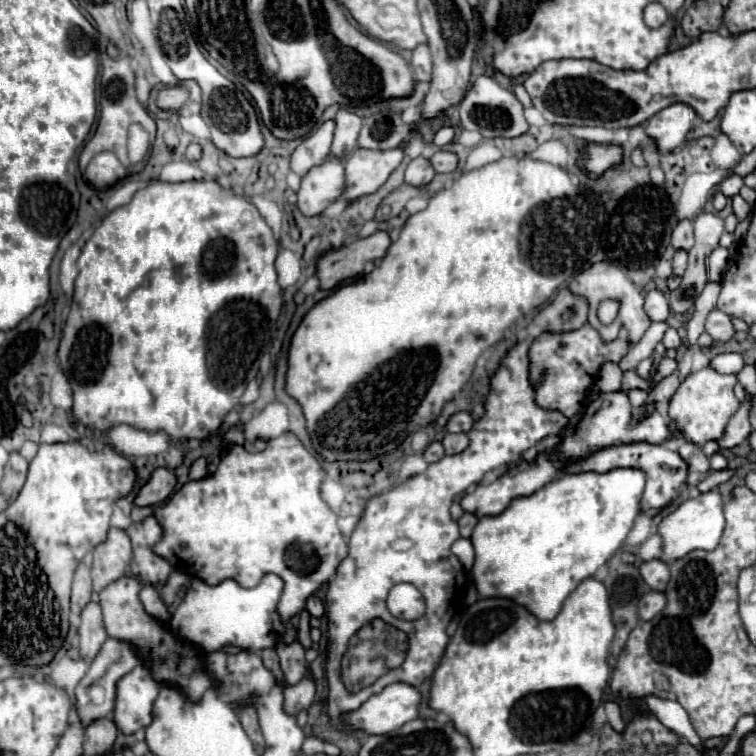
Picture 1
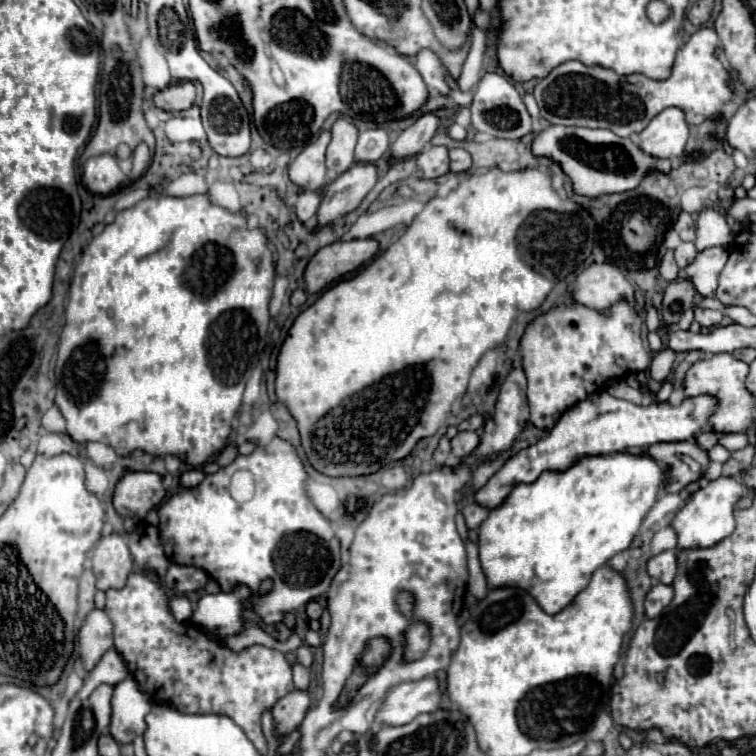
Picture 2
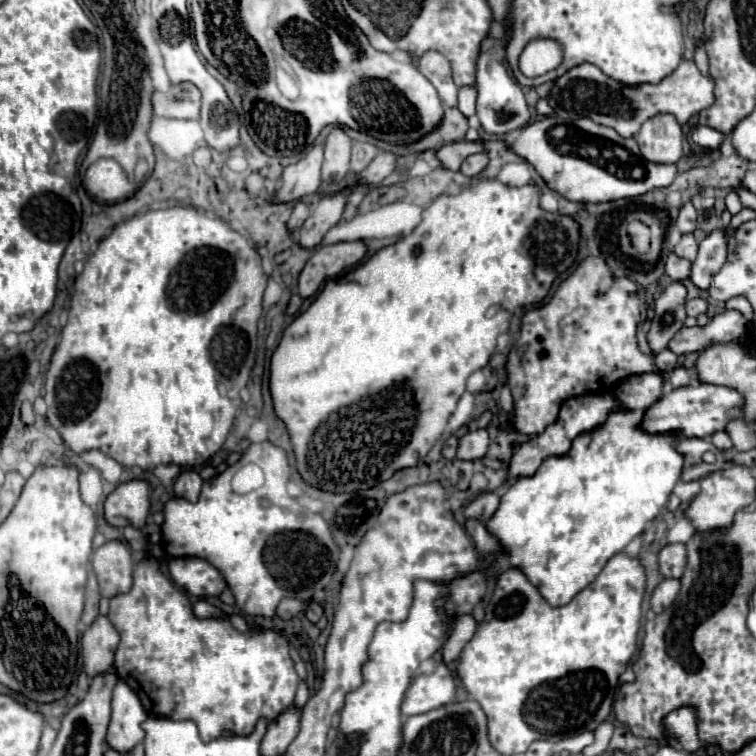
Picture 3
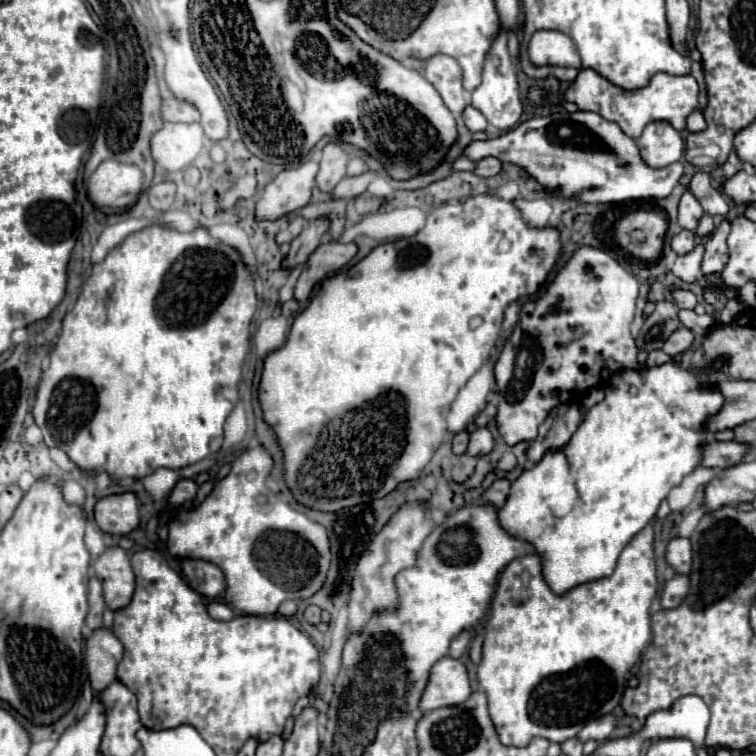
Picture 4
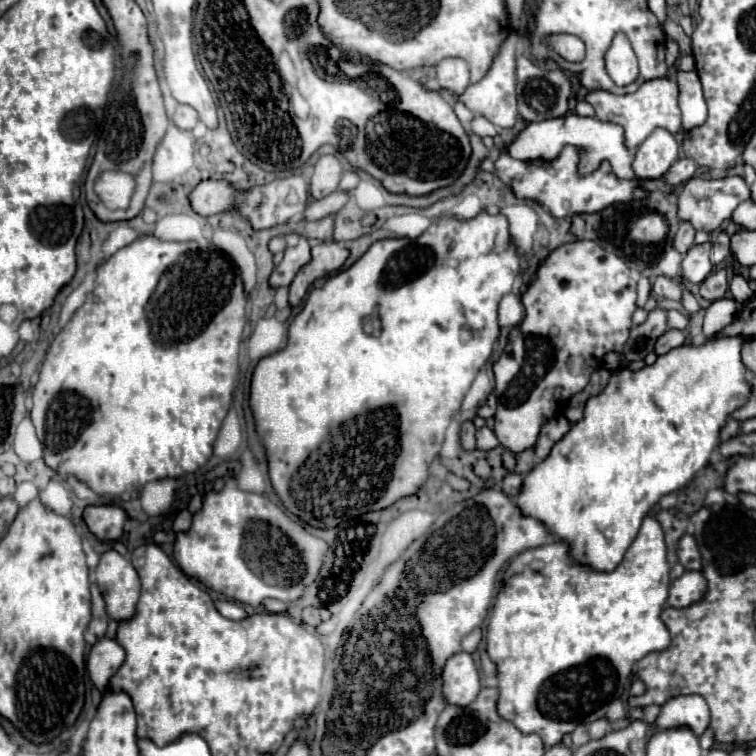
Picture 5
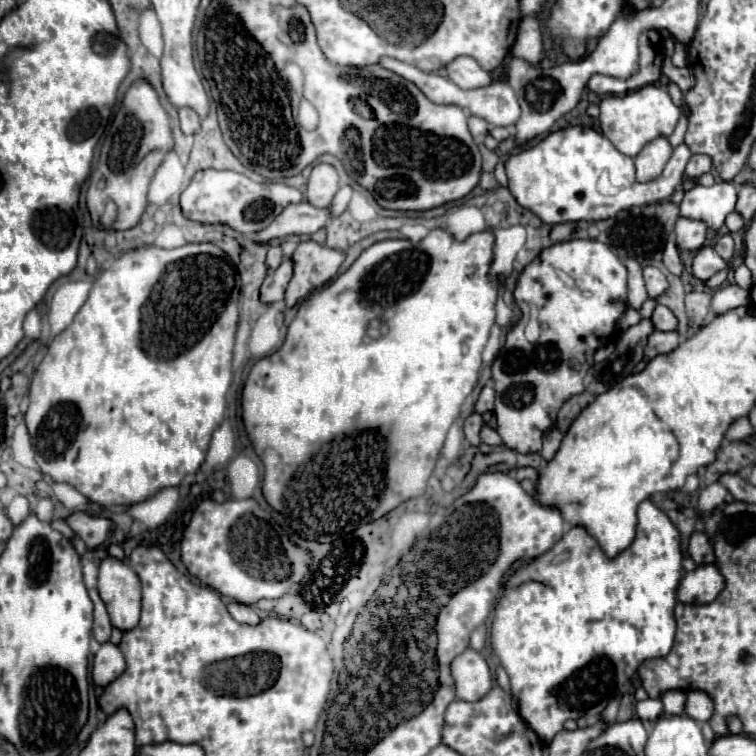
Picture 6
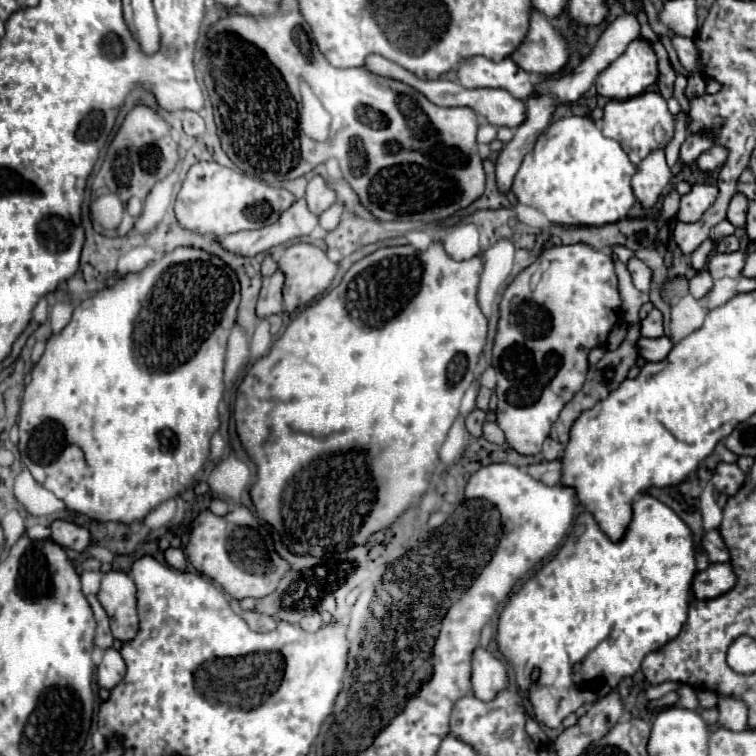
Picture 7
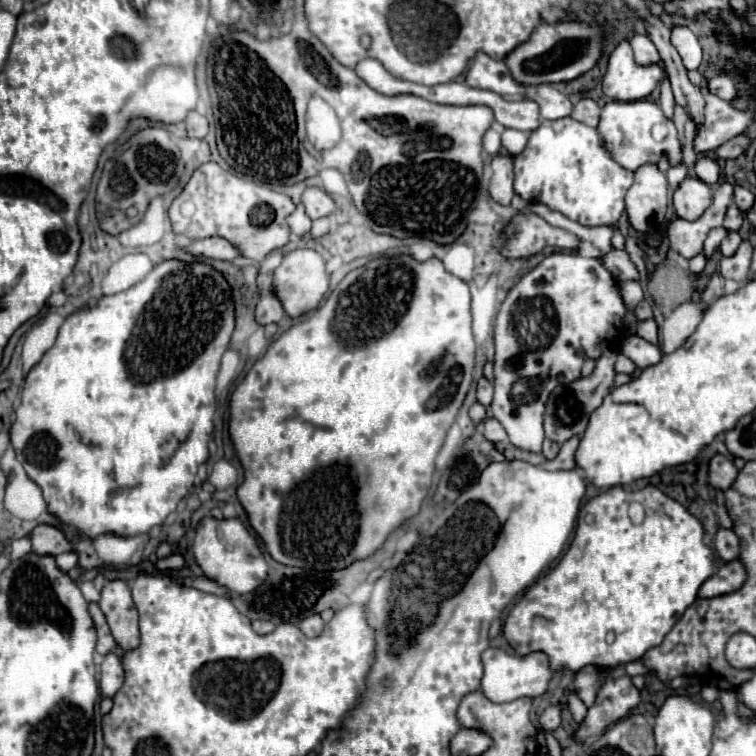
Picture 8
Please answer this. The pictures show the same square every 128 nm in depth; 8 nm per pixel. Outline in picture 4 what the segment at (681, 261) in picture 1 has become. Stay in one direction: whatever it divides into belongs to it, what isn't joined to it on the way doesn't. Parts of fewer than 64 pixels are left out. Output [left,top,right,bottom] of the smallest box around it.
[672,230,696,254]

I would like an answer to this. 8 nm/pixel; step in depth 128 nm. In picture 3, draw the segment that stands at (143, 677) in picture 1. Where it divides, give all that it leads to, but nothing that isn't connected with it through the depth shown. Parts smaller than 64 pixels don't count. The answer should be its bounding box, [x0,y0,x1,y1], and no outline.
[106,680,148,752]

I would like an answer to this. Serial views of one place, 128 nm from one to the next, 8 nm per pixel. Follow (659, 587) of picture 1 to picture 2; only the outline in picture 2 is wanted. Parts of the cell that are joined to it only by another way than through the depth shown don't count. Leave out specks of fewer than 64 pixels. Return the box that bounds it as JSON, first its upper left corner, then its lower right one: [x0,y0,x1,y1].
[648,550,676,584]

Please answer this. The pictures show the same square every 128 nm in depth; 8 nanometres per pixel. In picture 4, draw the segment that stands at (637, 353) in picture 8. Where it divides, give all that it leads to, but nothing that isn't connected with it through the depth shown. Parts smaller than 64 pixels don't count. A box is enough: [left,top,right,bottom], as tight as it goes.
[662,326,694,356]

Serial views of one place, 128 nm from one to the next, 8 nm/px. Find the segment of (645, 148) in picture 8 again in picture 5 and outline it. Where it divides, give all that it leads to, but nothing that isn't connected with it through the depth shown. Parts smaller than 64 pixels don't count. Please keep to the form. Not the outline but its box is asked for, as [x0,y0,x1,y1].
[586,78,682,148]

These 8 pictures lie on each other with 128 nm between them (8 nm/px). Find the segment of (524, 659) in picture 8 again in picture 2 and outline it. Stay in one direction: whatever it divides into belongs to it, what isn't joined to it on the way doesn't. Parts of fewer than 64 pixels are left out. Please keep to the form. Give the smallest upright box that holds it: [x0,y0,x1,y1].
[374,678,440,726]

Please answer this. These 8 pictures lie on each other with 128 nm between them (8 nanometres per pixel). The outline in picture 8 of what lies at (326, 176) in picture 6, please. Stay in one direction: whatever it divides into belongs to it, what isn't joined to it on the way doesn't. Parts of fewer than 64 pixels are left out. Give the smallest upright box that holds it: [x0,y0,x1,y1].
[302,186,334,220]

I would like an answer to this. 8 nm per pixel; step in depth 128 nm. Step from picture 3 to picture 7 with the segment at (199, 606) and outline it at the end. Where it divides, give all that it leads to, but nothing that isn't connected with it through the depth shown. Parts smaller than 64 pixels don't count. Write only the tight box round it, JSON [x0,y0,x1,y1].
[240,610,276,632]

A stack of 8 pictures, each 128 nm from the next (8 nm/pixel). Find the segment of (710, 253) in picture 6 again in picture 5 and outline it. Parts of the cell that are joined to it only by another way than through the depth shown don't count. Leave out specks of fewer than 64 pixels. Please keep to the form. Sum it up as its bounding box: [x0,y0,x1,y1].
[682,242,714,284]

